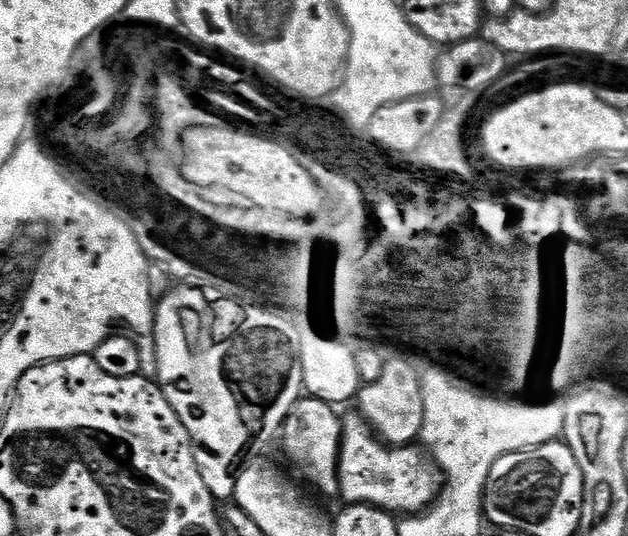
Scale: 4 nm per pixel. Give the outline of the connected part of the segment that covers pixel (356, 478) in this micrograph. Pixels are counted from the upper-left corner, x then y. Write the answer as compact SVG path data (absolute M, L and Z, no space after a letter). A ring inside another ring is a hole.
M353 411L341 423L341 450L337 464L339 475L339 497L342 502L351 505L373 505L376 509L385 509L394 515L420 515L441 496L443 474L436 464L420 448L413 445L392 446L385 444L369 428L360 412Z

